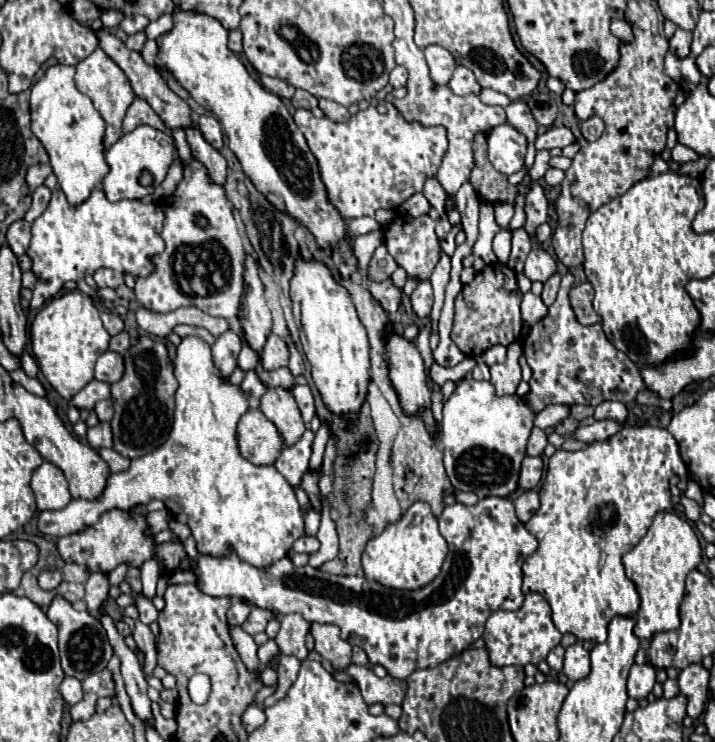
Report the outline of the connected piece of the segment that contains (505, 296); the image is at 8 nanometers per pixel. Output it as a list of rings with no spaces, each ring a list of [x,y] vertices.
[[[504,263],[486,265],[476,277],[466,283],[456,297],[456,317],[452,329],[452,341],[466,357],[478,357],[482,351],[492,345],[504,345],[518,341],[522,335],[522,319],[520,319],[520,303],[522,291],[516,283],[516,273]]]

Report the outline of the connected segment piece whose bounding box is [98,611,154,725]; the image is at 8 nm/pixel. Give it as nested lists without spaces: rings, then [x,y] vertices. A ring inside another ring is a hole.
[[[100,611],[98,619],[100,619],[102,627],[104,627],[106,633],[108,633],[108,641],[110,641],[110,645],[112,645],[114,653],[116,653],[116,655],[120,657],[120,661],[122,661],[122,677],[124,677],[124,685],[126,685],[128,697],[130,697],[130,701],[132,701],[134,713],[136,713],[146,725],[152,725],[154,719],[152,719],[150,699],[148,699],[148,695],[146,695],[148,683],[146,683],[146,679],[144,679],[144,673],[142,673],[142,669],[140,669],[140,663],[138,663],[134,651],[126,647],[124,637],[118,633],[116,623],[114,623],[114,619],[112,619],[108,613]]]

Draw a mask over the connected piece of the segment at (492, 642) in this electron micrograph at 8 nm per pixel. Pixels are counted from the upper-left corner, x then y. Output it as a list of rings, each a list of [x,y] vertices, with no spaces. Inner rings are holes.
[[[528,593],[522,607],[518,611],[494,611],[486,625],[482,639],[488,649],[490,663],[494,667],[504,667],[504,665],[538,665],[548,657],[548,653],[560,643],[562,633],[554,627],[552,617],[550,617],[550,605],[540,593]]]

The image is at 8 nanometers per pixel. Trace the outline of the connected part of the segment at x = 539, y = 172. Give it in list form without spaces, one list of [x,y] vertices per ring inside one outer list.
[[[538,151],[536,153],[534,164],[529,170],[529,175],[533,182],[538,181],[546,173],[548,159],[550,159],[550,153],[548,151]]]

